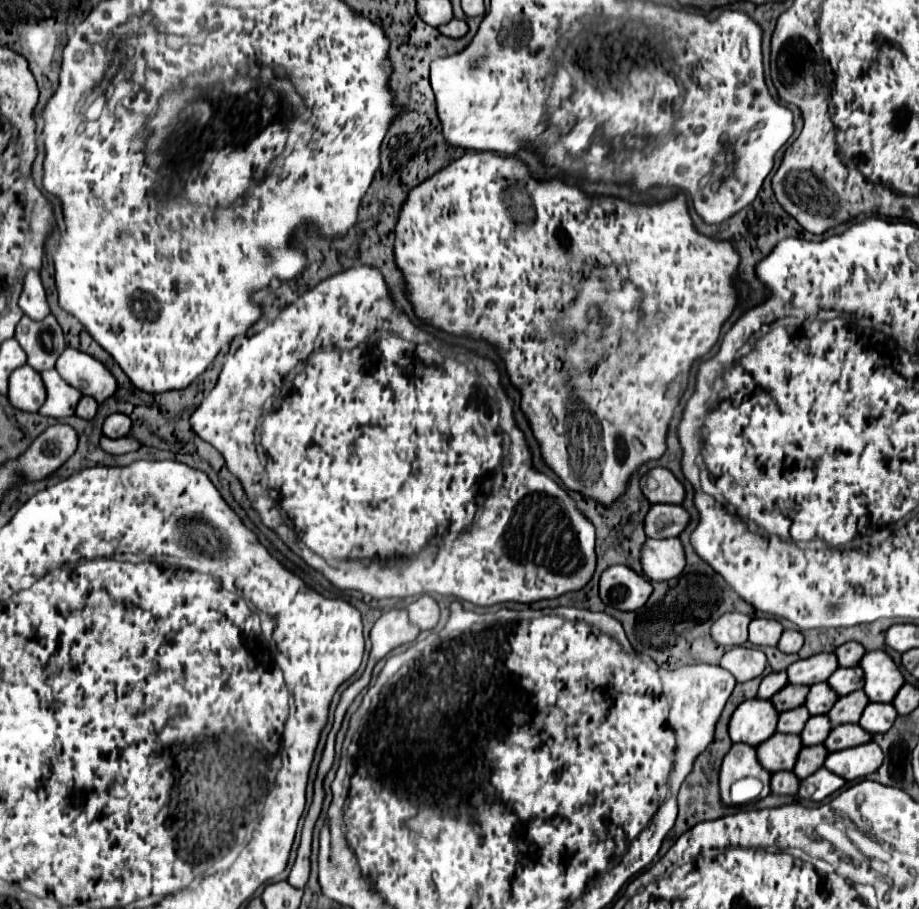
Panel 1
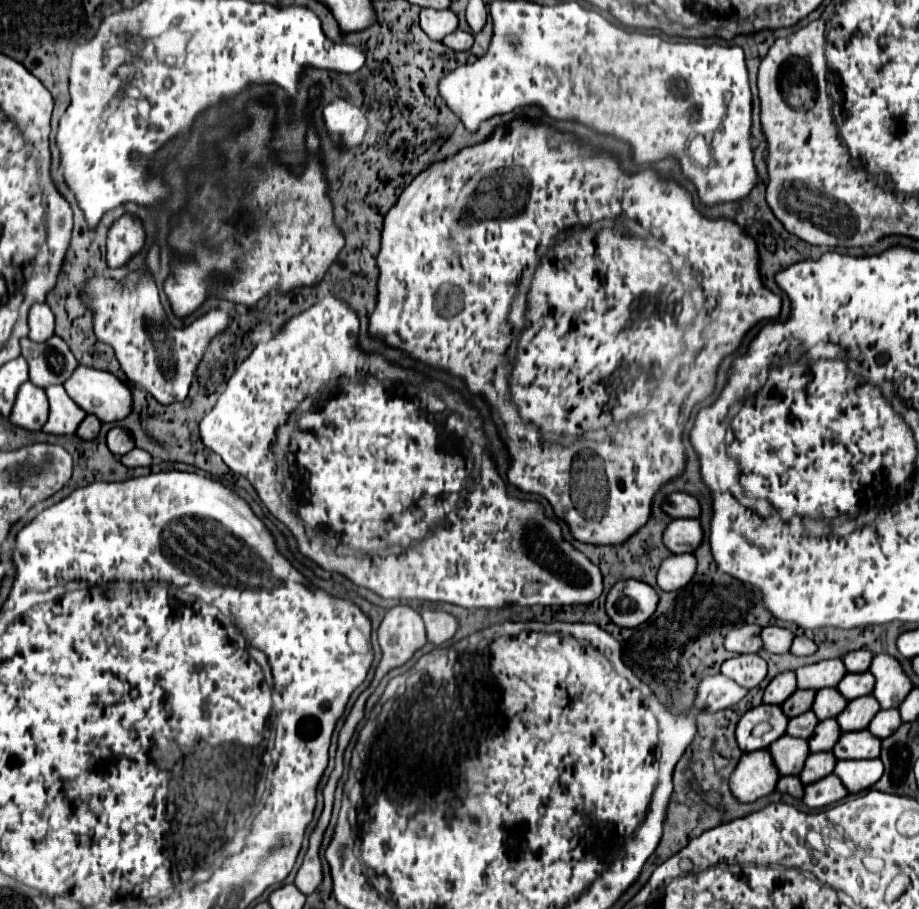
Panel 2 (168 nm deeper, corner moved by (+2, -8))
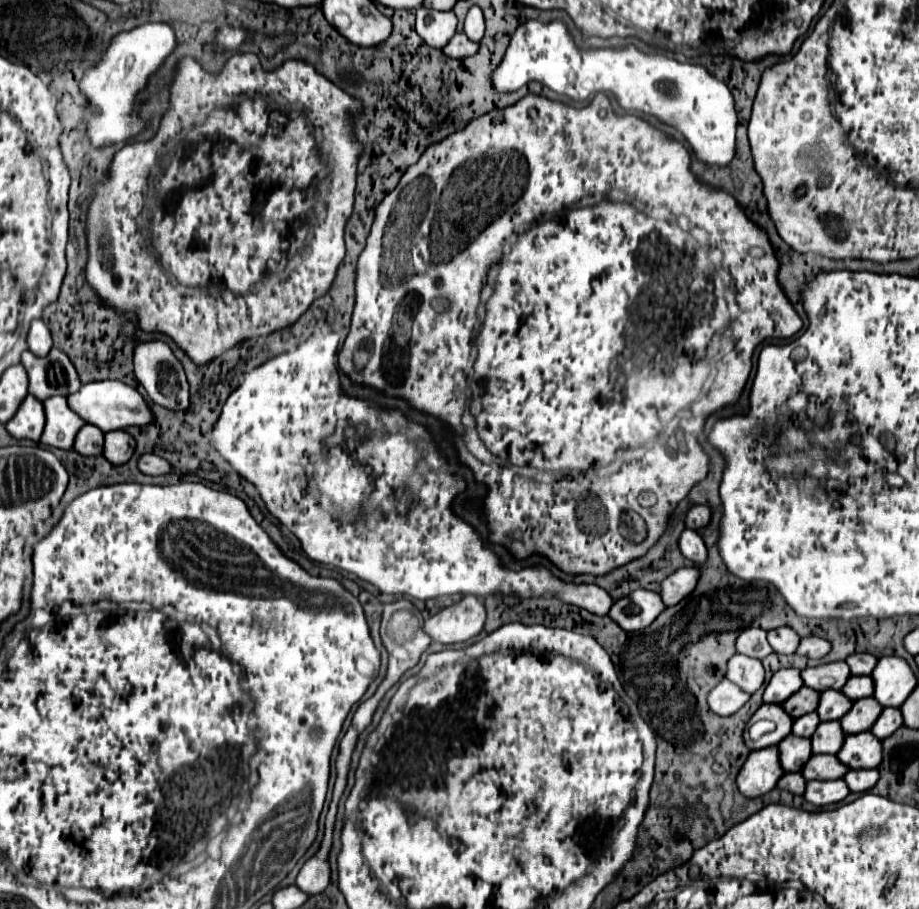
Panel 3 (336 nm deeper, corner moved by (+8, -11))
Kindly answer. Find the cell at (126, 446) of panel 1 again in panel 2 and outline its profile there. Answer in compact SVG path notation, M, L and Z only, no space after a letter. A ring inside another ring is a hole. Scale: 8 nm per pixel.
M133 448L129 454L121 456L119 460L123 460L123 464L125 464L125 466L129 466L129 468L135 468L135 466L151 466L151 462L153 462L153 456L151 456L149 452L145 452L145 450Z

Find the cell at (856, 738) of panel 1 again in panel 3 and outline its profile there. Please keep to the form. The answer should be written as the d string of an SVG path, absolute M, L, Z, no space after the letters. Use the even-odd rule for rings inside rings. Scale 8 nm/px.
M869 731L847 735L837 759L851 769L875 769L881 763L881 741Z

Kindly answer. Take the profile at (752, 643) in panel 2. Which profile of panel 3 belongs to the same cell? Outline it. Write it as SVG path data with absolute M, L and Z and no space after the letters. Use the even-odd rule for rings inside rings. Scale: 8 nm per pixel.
M747 627L745 631L741 631L741 635L735 641L735 649L737 649L737 653L743 653L743 655L755 657L755 659L763 659L773 651L767 643L765 631L757 629L757 627Z

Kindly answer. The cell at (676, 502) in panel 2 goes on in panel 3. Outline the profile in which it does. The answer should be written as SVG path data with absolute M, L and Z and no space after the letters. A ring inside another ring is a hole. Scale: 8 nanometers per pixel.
M695 505L695 507L691 507L689 511L687 511L687 515L685 515L685 525L689 527L689 529L701 529L701 527L705 527L707 523L709 523L709 517L711 517L711 511L709 511L709 507L705 507L705 505Z

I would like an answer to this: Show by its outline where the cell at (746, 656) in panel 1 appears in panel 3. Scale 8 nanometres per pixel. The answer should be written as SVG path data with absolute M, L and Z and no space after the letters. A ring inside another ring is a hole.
M733 655L727 663L727 673L725 677L733 681L737 687L741 687L745 693L755 693L765 679L765 671L761 661L747 657L747 655Z

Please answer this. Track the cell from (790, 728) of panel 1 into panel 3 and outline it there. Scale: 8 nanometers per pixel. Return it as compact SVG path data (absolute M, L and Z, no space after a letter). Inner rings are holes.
M813 711L813 713L807 713L807 715L793 721L793 731L791 733L797 735L797 737L811 737L815 733L817 725L819 725L819 717Z

